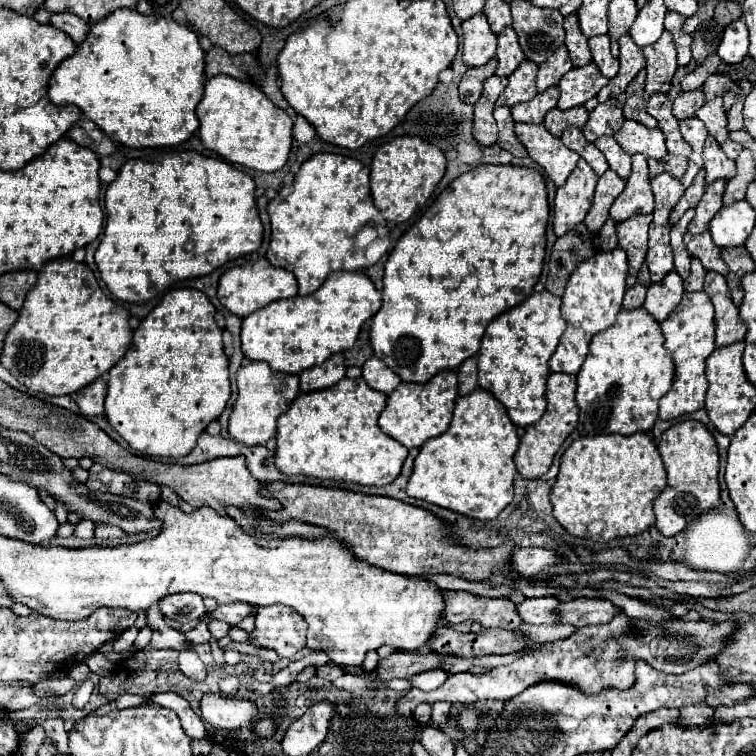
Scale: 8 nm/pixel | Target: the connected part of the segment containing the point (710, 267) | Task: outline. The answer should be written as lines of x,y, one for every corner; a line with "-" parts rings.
709,231
699,233
699,235
687,233
687,235
685,235
685,247
687,247
687,251
689,251
693,257
697,257
697,259
703,263
703,267
705,267
707,271
717,271
717,273
721,273
721,275
727,275
727,273
729,273
725,261
721,259
721,247
717,247
717,245
713,243

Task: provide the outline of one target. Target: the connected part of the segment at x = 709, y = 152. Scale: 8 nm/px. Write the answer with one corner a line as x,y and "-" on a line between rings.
709,135
705,141
705,151
703,151
703,167
707,171
705,181
713,183
717,179
725,179
729,181
731,177
735,177
735,161
731,161
723,149
719,147
719,143

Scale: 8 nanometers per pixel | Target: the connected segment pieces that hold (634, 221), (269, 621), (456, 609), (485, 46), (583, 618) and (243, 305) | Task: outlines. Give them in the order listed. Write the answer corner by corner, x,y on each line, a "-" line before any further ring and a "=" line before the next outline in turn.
633,215
627,221
617,223
617,235
619,235
619,247
627,251
629,257
629,277
627,287
635,285
635,277
645,261
647,251
647,229
653,215
=
287,605
261,607
255,617
255,629
249,633
257,647
277,651
277,655
291,659
305,647
307,623
303,615
=
443,591
445,607
441,617
449,623
477,621
483,629
515,629
519,615
515,615
515,603
509,599
487,599
467,591
=
483,13
463,21
463,61
469,67
479,67
493,59
497,47
497,35
491,31
=
571,599
557,607
557,623
569,623
573,627
601,625
611,621
619,609
609,599
=
259,259
253,263
241,265
241,267
227,269
219,279
217,295
219,295
219,301
223,307
227,307
233,315
243,319
243,317
251,315
253,311
267,307
273,301
295,297
297,295
297,279
291,271
281,269
281,267
273,267
267,259

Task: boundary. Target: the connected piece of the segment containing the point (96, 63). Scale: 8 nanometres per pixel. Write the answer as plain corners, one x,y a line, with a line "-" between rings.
119,9
105,21
91,25
87,39
77,47
77,53
61,63
51,81
49,97
55,105
77,105
85,117
99,125
115,143
127,147
173,147
187,141
199,121
195,107
203,97
205,53
197,33
173,19
147,17
133,9

